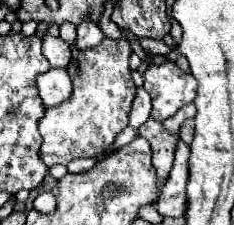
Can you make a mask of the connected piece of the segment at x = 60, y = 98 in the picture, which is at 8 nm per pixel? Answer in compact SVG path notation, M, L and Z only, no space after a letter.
M51 68L49 72L37 76L37 86L45 108L59 106L73 94L73 82L65 68Z

